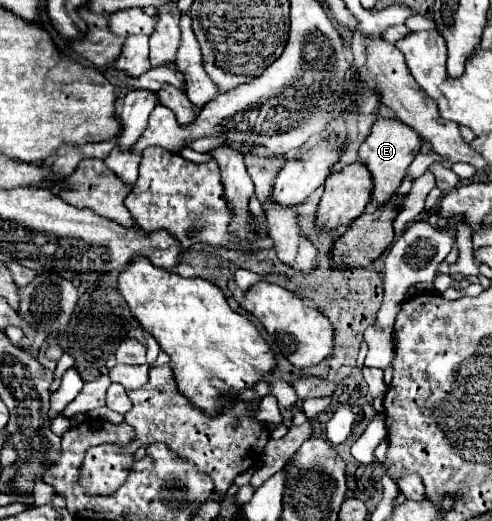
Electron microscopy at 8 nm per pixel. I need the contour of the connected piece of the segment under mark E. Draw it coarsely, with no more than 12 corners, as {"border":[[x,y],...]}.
{"border":[[378,118],[360,160],[372,204],[396,192],[422,138],[398,118]]}

